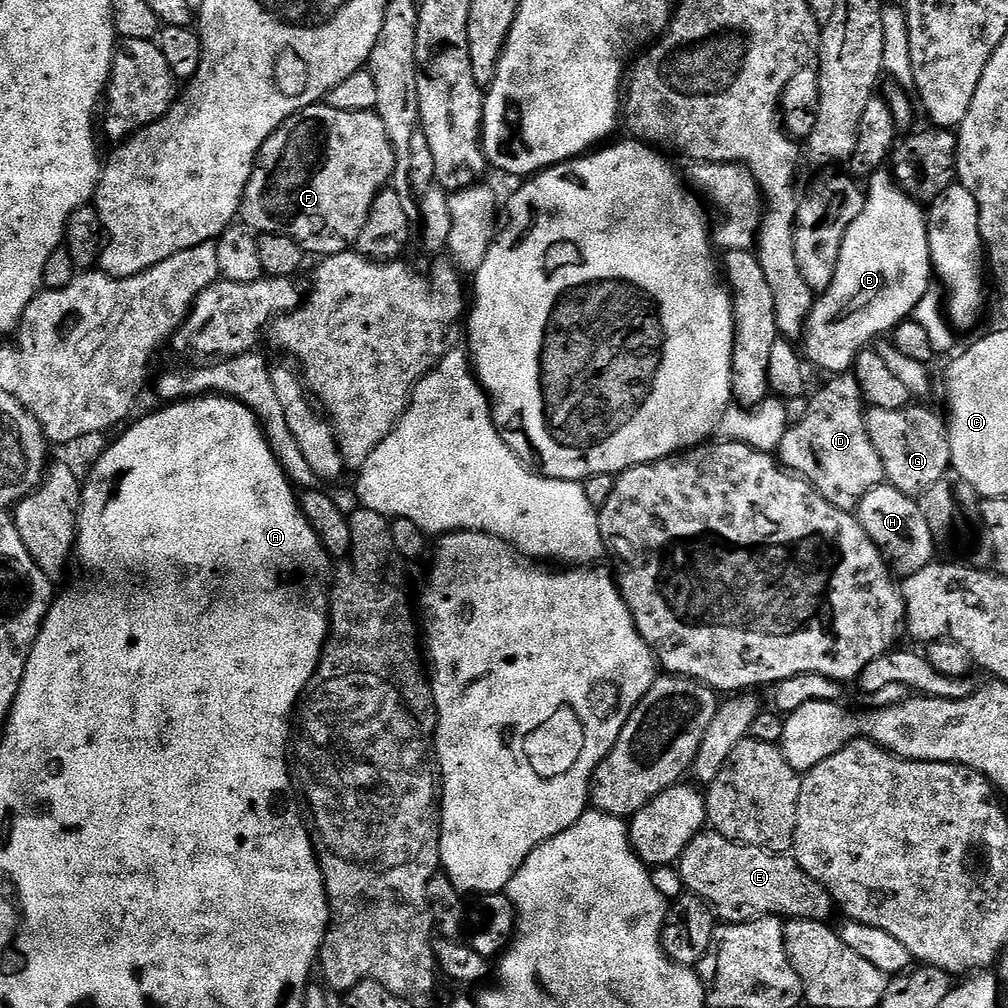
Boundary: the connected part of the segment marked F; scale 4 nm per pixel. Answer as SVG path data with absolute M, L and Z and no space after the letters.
M327 102L312 104L308 108L303 108L296 116L293 116L283 130L277 132L275 136L272 136L264 143L264 150L260 153L252 174L251 185L244 191L243 219L257 233L277 232L294 238L294 242L298 242L303 246L305 253L312 255L313 252L316 258L349 251L355 245L358 234L362 234L362 226L366 226L374 202L379 198L381 192L389 187L391 180L388 179L391 178L396 163L398 163L396 150L392 147L392 142L388 137L386 126L380 117L379 111L351 112L350 110L334 110Z

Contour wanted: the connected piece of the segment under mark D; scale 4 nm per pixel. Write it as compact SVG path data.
M836 374L829 380L832 381L825 388L811 393L806 418L789 427L778 449L778 459L785 468L809 480L822 494L822 498L826 498L826 502L838 506L838 510L843 512L855 513L862 498L866 498L866 494L870 494L870 490L874 490L879 484L885 483L884 467L866 430L866 405L855 375Z

